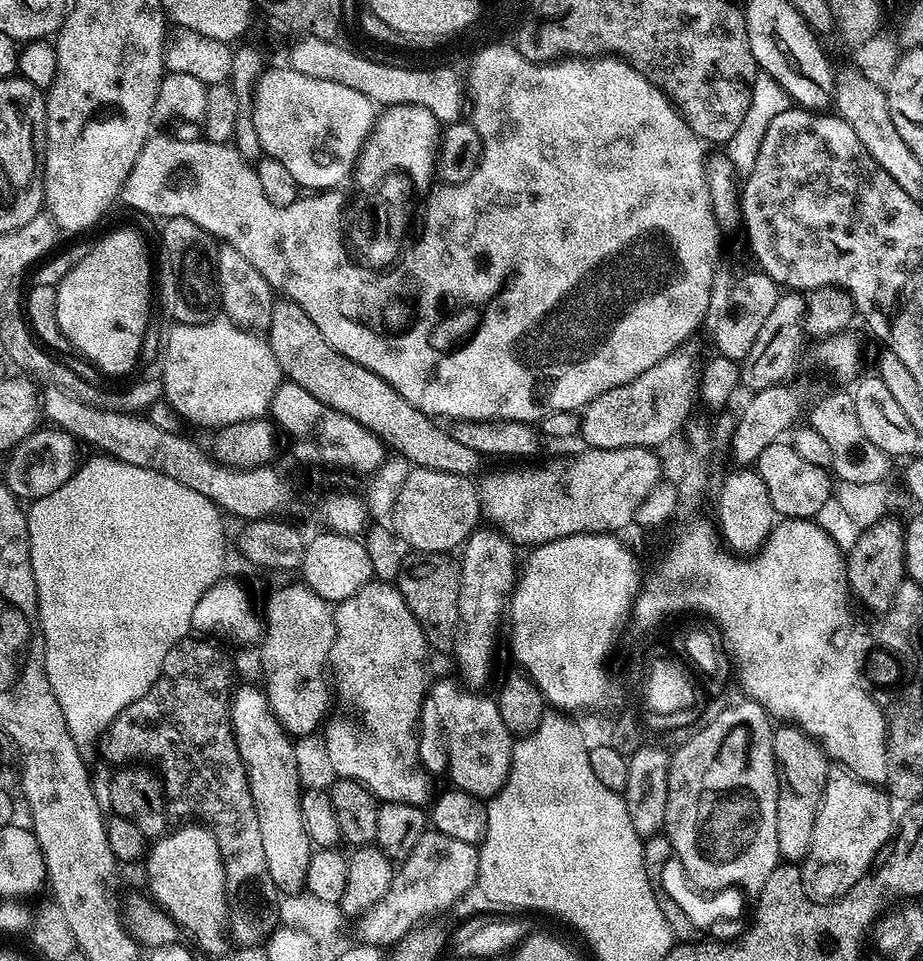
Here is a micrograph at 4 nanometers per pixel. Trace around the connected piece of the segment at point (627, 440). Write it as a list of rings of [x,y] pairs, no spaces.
[[[689,342],[680,345],[666,358],[662,358],[661,362],[656,362],[645,373],[640,374],[638,378],[632,379],[629,383],[623,383],[622,386],[612,387],[604,394],[600,394],[598,398],[592,399],[580,414],[581,441],[584,440],[588,448],[635,450],[638,446],[658,448],[658,445],[668,441],[672,436],[677,437],[692,414],[693,395],[696,396],[699,389],[702,359],[700,360],[700,350],[695,344]]]

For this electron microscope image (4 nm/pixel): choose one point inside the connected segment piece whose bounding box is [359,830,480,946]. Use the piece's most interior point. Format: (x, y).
(439, 871)

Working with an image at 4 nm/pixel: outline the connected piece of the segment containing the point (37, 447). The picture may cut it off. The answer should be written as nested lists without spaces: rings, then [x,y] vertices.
[[[37,427],[17,448],[11,449],[7,457],[8,469],[5,470],[3,479],[9,490],[24,502],[37,500],[46,494],[54,494],[54,490],[61,488],[78,467],[78,441],[69,432],[64,432],[58,427],[44,427]]]

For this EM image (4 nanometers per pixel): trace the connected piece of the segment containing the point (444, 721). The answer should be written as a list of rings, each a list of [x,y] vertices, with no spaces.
[[[440,680],[437,684],[435,681],[431,685],[430,708],[436,711],[440,728],[444,731],[451,787],[457,792],[465,792],[487,802],[500,793],[510,774],[514,737],[506,722],[502,722],[502,714],[491,695],[479,696],[463,688],[468,686],[456,680]]]

